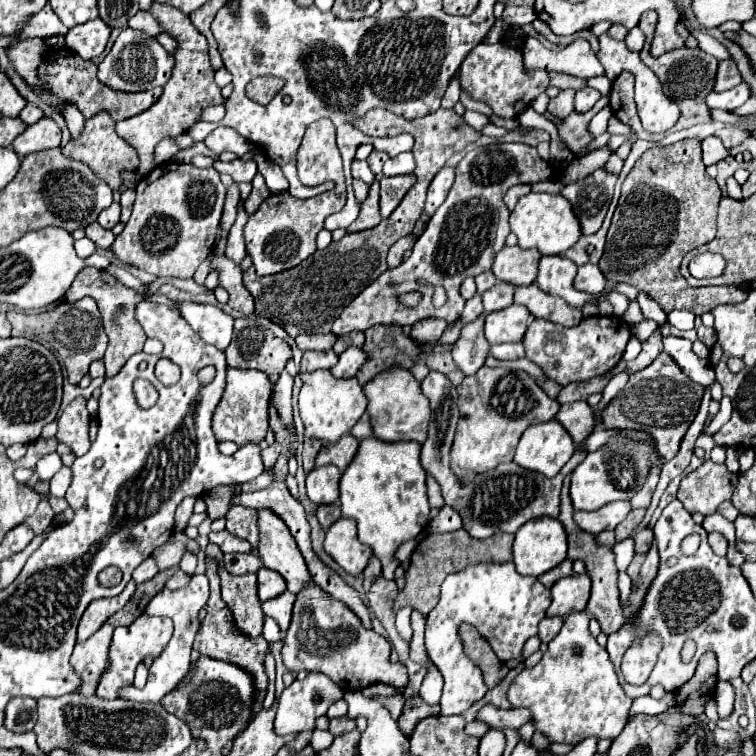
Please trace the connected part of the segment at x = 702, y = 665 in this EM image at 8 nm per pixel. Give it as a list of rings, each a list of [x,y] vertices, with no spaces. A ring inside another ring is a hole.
[[[704,653],[698,661],[694,677],[684,685],[682,689],[676,691],[676,699],[680,707],[686,709],[686,713],[700,715],[704,713],[706,703],[714,697],[714,687],[716,687],[716,655],[714,653]]]

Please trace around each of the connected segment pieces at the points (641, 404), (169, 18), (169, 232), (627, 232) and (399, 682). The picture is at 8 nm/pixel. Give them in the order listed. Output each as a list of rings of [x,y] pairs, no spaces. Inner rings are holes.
[[[660,353],[654,363],[646,369],[632,373],[628,383],[618,391],[618,395],[602,409],[604,429],[636,429],[646,431],[656,441],[656,449],[664,461],[670,461],[678,449],[684,433],[694,421],[704,387],[688,379],[668,353]]]
[[[154,3],[152,11],[150,11],[160,25],[174,37],[178,39],[180,47],[174,53],[176,65],[172,71],[170,81],[164,85],[164,93],[162,97],[156,101],[156,105],[152,105],[152,109],[146,109],[144,113],[118,121],[116,123],[116,133],[136,149],[138,159],[140,159],[140,167],[138,167],[138,175],[146,177],[154,167],[154,149],[156,145],[166,139],[166,137],[174,137],[174,135],[182,135],[186,133],[198,119],[200,113],[210,107],[210,105],[220,105],[224,103],[224,97],[220,95],[220,87],[214,81],[214,69],[210,67],[210,59],[208,59],[208,43],[206,37],[202,33],[198,33],[198,29],[192,25],[190,17],[180,13],[178,9],[174,9],[172,5],[162,5],[162,3]]]
[[[160,163],[136,187],[136,203],[130,221],[116,237],[112,253],[126,265],[134,265],[164,279],[192,277],[198,265],[212,253],[222,217],[226,187],[216,169],[198,169],[190,163]]]
[[[682,139],[670,147],[646,151],[622,185],[606,249],[598,263],[600,271],[612,283],[634,285],[648,293],[666,313],[686,309],[694,315],[704,315],[716,305],[744,301],[746,291],[738,287],[690,287],[680,275],[682,257],[716,237],[718,203],[720,187],[706,175],[700,139]]]
[[[318,585],[306,587],[298,593],[292,623],[282,647],[284,665],[292,673],[320,671],[344,691],[364,689],[372,683],[386,683],[402,695],[408,685],[408,669],[402,663],[392,663],[390,651],[386,637],[372,629],[364,629],[362,621],[344,603],[332,599]]]

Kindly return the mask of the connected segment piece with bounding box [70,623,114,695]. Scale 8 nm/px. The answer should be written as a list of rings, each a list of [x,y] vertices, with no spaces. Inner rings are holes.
[[[104,623],[90,639],[86,639],[84,643],[76,643],[70,663],[84,681],[82,689],[78,691],[80,695],[96,693],[96,685],[100,683],[100,677],[108,667],[108,647],[112,641],[112,633],[114,627]]]

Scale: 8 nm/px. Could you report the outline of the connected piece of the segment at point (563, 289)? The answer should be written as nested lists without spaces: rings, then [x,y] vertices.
[[[550,255],[550,257],[540,259],[540,269],[538,269],[536,283],[542,291],[546,291],[550,295],[558,295],[558,297],[566,299],[572,307],[582,309],[582,305],[586,301],[590,301],[592,295],[576,291],[572,287],[574,275],[576,275],[574,261],[562,257],[562,255]]]

